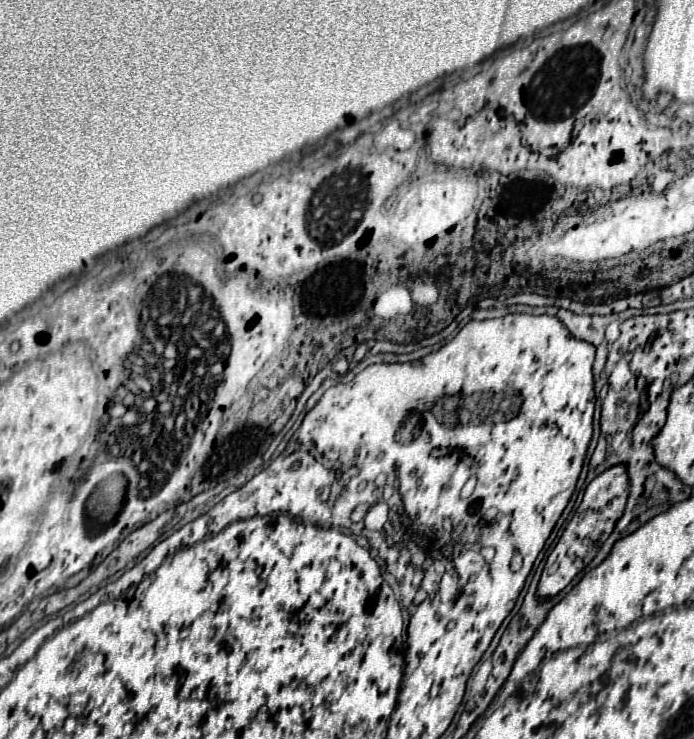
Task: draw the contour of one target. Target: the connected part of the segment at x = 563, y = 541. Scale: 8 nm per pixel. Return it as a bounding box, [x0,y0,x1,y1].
[536,464,628,600]

